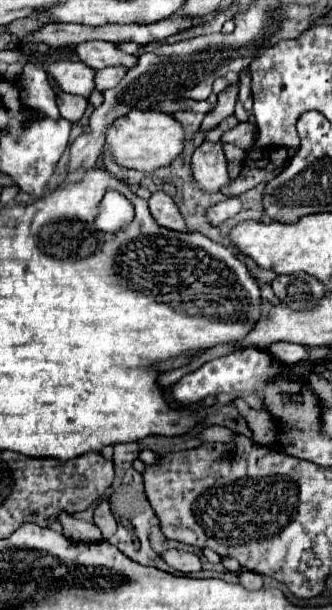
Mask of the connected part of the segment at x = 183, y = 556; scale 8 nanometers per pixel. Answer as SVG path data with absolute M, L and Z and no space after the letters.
M166 549L160 557L162 557L172 569L182 571L182 573L194 573L194 571L200 571L200 569L202 569L200 559L198 559L194 553L188 553L188 551Z

